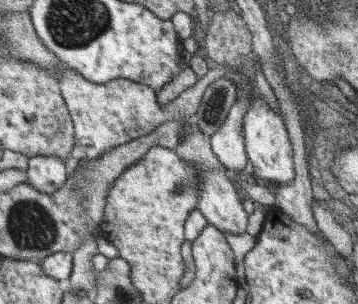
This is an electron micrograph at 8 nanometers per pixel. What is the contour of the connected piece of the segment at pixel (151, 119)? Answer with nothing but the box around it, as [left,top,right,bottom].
[56,65,164,178]

